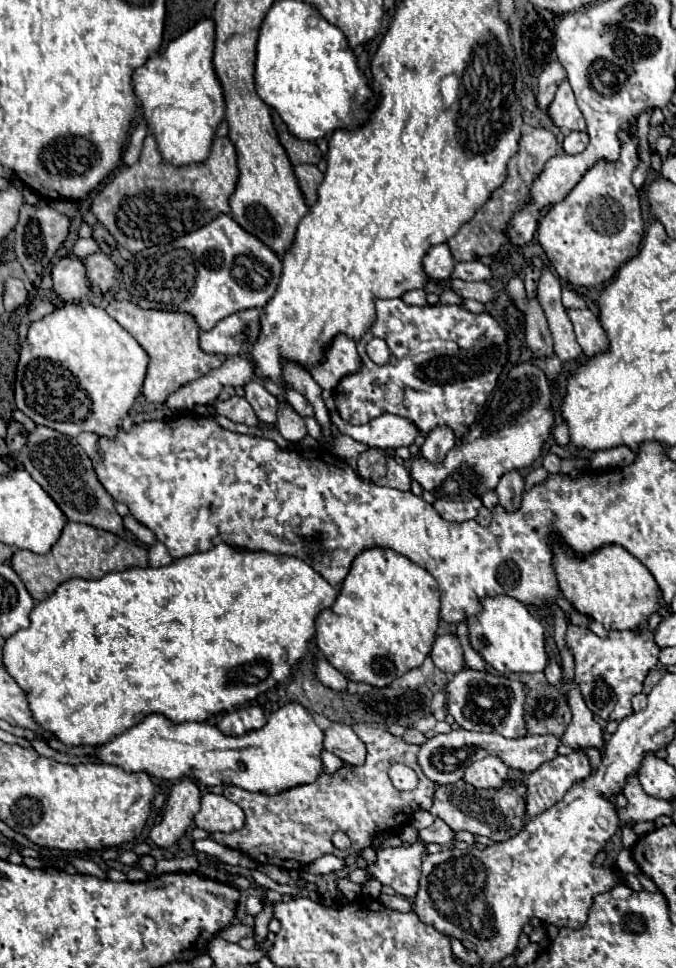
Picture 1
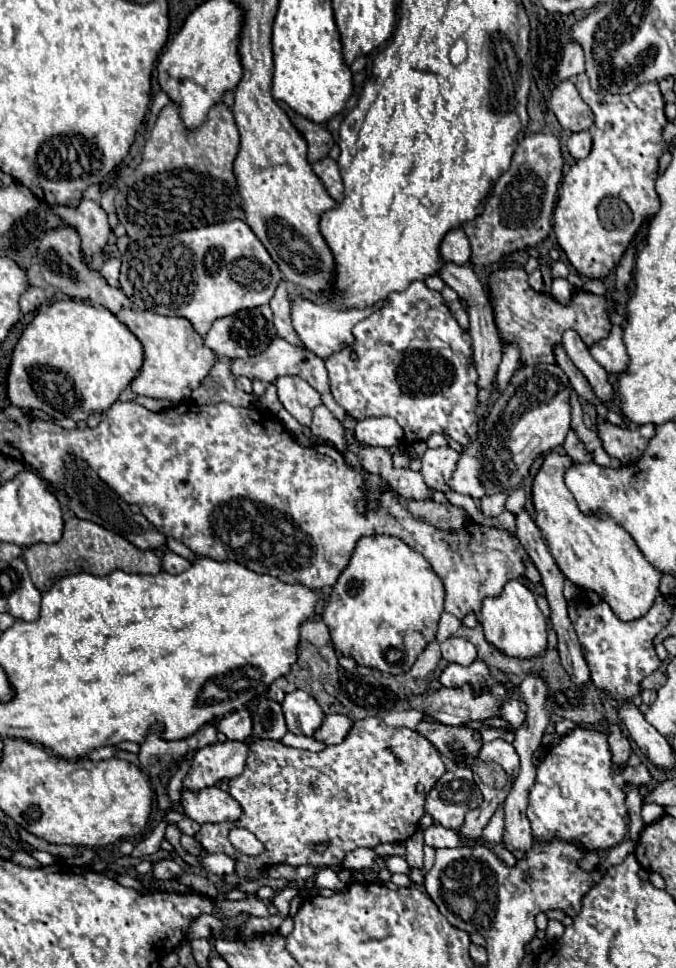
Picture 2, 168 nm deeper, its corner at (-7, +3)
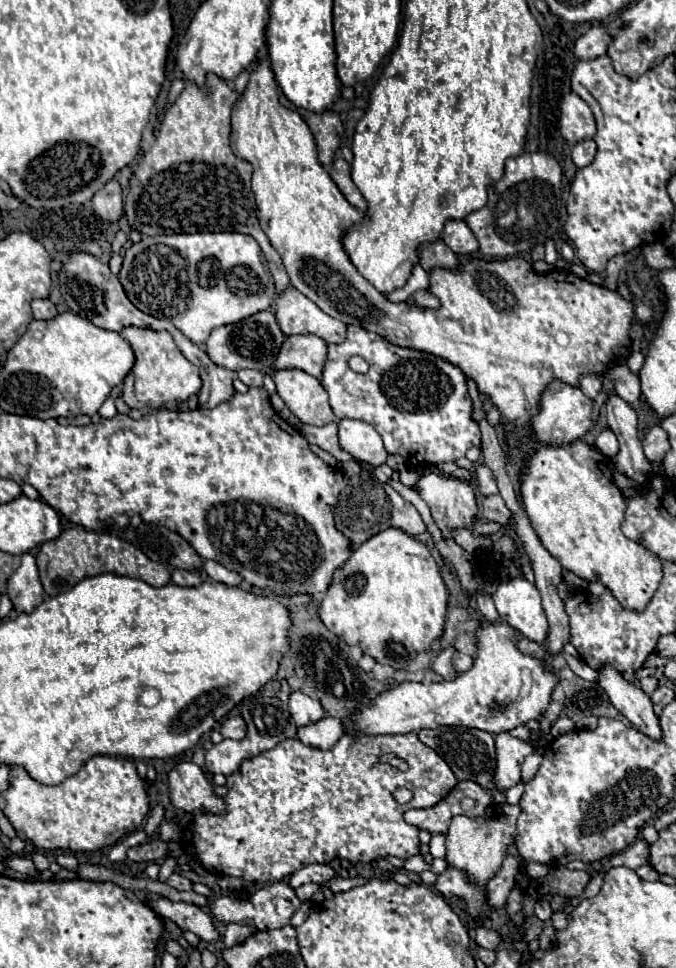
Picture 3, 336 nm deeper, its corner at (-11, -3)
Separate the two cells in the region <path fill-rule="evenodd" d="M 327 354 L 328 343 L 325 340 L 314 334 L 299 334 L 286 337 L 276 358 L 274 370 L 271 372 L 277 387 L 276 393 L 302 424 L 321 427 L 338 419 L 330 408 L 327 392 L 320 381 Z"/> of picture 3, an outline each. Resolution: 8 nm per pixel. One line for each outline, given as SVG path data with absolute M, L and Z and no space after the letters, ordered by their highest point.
M299 334L286 337L274 370L296 368L320 379L328 354L328 343L314 334Z
M296 368L273 370L277 394L302 424L325 426L338 418L330 408L329 399L320 379Z

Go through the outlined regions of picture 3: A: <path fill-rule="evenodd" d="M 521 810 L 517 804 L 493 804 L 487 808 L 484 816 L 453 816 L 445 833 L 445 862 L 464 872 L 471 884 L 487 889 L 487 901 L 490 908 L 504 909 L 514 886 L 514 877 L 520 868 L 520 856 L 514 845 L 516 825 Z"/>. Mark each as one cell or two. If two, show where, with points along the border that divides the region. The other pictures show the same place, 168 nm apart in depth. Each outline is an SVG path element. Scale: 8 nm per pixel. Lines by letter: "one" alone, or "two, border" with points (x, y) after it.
A: two, border (513, 845), (505, 853), (500, 867), (485, 884), (486, 886)

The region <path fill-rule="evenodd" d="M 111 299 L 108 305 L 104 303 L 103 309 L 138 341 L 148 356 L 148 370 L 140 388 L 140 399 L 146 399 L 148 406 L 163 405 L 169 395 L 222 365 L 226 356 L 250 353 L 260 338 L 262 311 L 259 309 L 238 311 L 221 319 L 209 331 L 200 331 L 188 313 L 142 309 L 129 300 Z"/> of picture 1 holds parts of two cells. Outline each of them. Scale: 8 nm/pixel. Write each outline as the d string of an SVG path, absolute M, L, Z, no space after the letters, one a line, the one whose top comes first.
M111 299L108 305L104 303L103 309L138 341L148 356L148 370L140 388L140 399L146 399L148 401L146 405L154 407L163 405L169 395L222 365L224 359L221 356L211 355L200 349L200 330L188 313L142 309L129 300Z
M261 310L238 311L209 329L199 332L200 349L225 359L228 355L245 355L255 347L261 332Z

